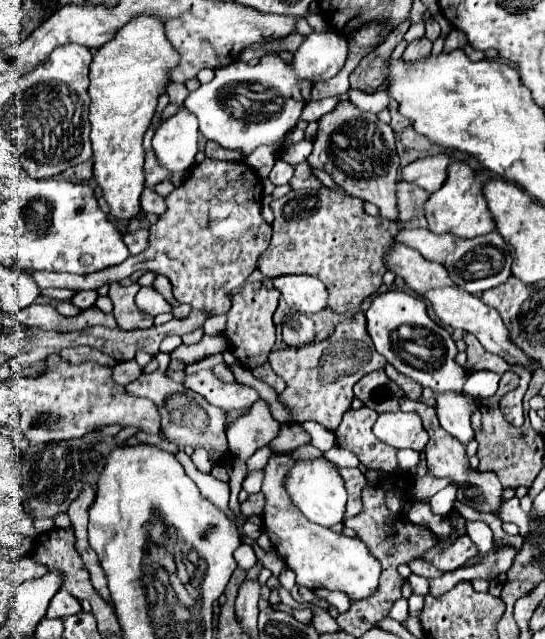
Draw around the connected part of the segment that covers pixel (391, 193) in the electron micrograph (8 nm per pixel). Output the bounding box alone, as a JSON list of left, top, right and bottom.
[309,100,399,224]

